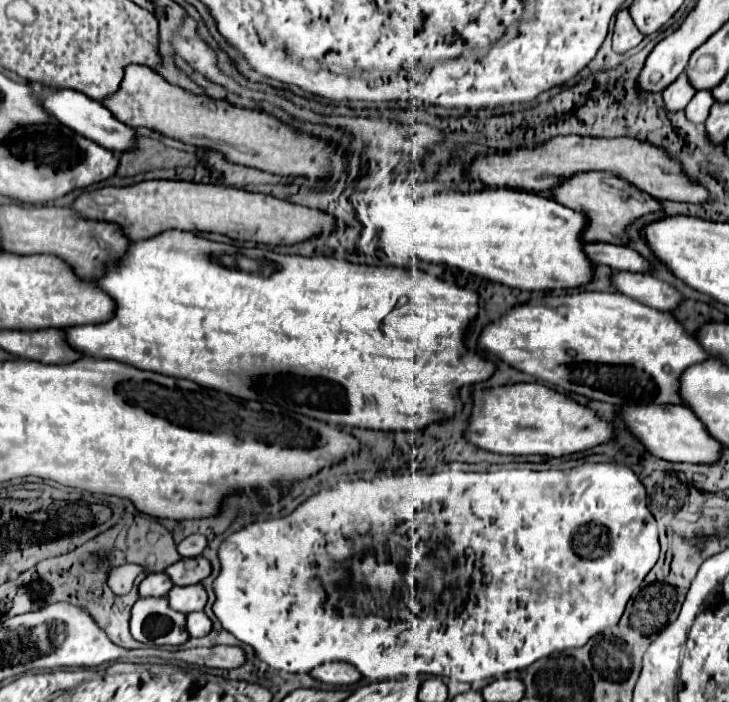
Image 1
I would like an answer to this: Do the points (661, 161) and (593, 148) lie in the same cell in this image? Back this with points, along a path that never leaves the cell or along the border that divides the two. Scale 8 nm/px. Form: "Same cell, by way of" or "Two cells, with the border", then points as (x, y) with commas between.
Same cell, by way of (627, 166)

